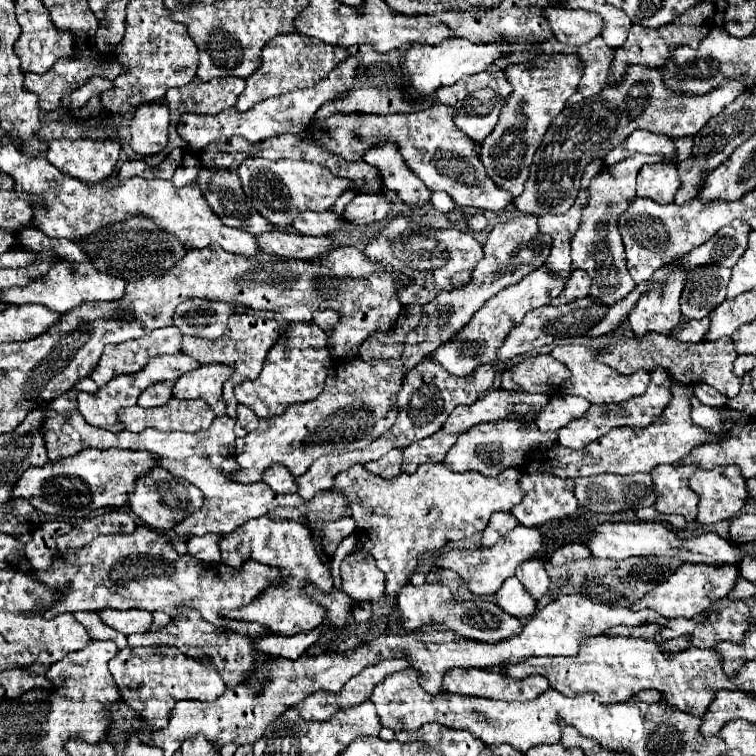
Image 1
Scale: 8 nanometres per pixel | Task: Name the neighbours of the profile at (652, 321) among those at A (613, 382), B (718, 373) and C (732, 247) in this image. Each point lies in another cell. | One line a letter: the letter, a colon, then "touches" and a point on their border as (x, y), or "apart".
A: apart
B: touches (650, 333)
C: touches (681, 269)

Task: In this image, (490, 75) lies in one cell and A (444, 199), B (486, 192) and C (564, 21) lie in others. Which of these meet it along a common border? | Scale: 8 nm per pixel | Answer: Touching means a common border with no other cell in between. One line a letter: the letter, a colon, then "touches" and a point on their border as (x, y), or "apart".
A: apart
B: touches (455, 123)
C: apart

